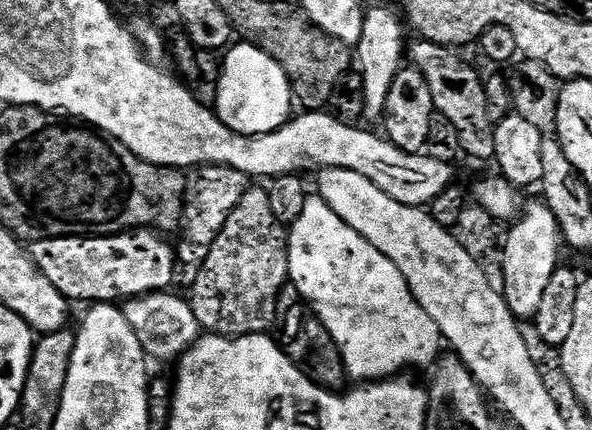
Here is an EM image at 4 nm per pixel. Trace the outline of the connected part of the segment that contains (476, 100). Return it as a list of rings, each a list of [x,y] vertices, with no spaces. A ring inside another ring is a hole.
[[[416,40],[406,50],[407,61],[422,72],[422,76],[426,76],[426,84],[430,84],[430,96],[434,96],[436,113],[446,116],[446,120],[454,124],[461,151],[472,158],[495,159],[495,125],[486,108],[485,79],[480,78],[479,72],[456,54],[459,53],[455,49],[423,40]]]

